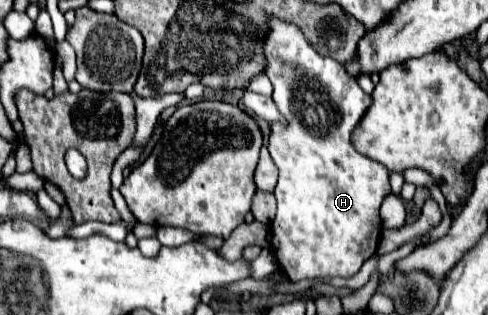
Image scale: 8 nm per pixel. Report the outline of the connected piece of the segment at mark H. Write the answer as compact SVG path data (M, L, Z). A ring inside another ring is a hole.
M270 18L270 34L268 34L268 40L266 40L266 56L268 56L268 68L266 68L266 76L270 78L272 86L274 86L274 92L272 92L272 98L278 106L278 110L288 118L288 126L280 126L280 124L274 124L272 126L272 132L270 132L270 144L268 144L268 150L270 150L270 156L272 160L276 162L276 166L280 168L280 180L278 180L278 186L274 190L274 196L278 200L278 212L276 212L276 218L274 218L274 226L272 228L272 248L274 248L274 254L276 254L276 260L278 260L278 266L280 270L292 280L292 282L298 282L298 280L312 280L312 278L322 278L322 276L342 276L342 278L350 278L354 276L360 266L364 264L364 260L368 260L370 256L374 256L376 248L378 248L378 240L380 240L380 232L382 232L382 220L380 220L380 204L382 204L382 198L390 192L390 170L386 166L382 166L380 162L374 162L370 156L364 156L360 154L352 142L350 142L350 132L354 130L356 122L362 118L364 110L368 110L370 106L370 96L364 94L364 90L358 86L356 78L350 78L348 74L344 74L344 66L332 58L324 58L320 54L316 54L312 50L312 46L306 42L306 38L300 34L298 28L294 28L294 24L288 24L288 22L282 22L282 20L276 20L276 18Z

